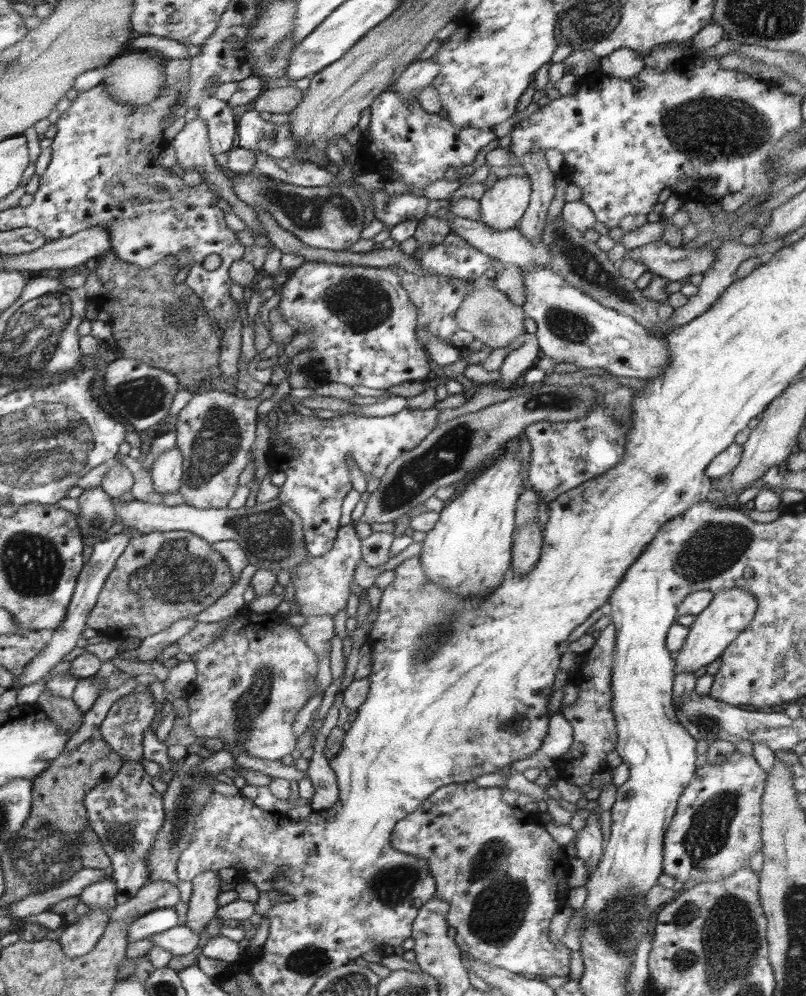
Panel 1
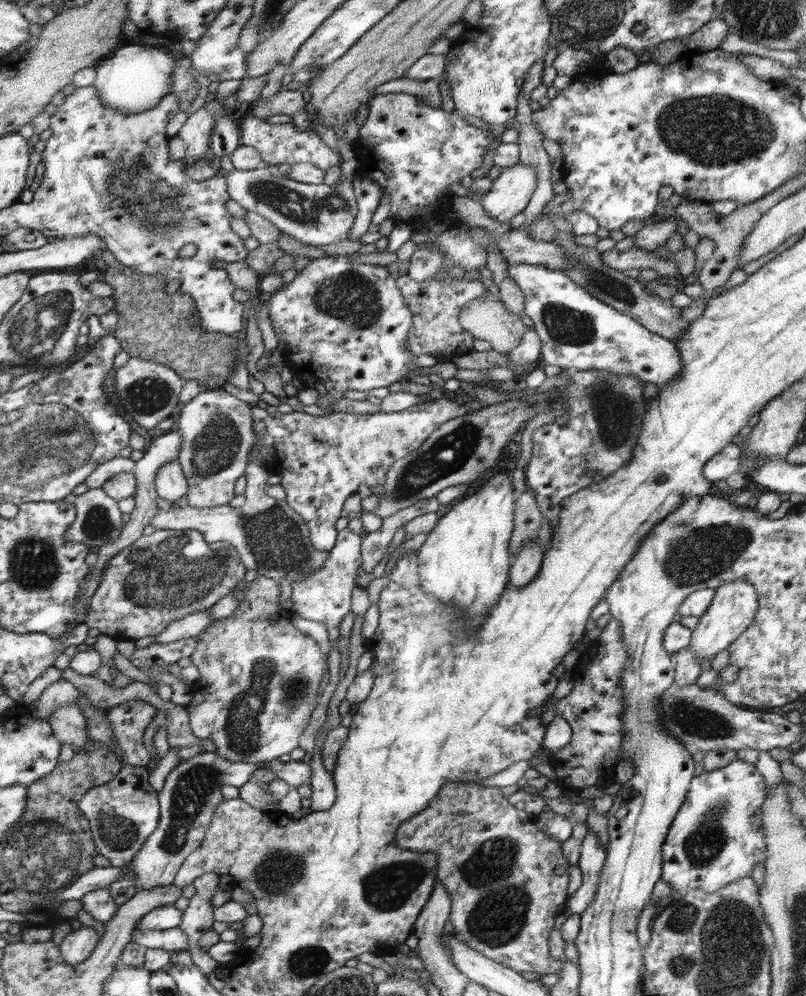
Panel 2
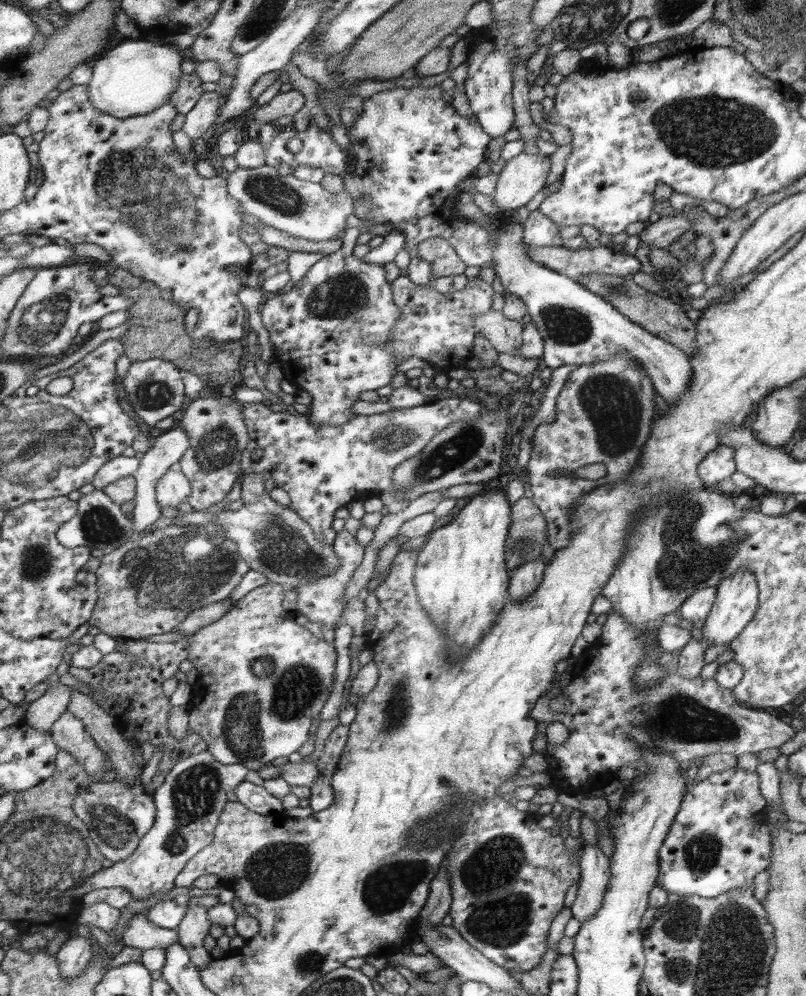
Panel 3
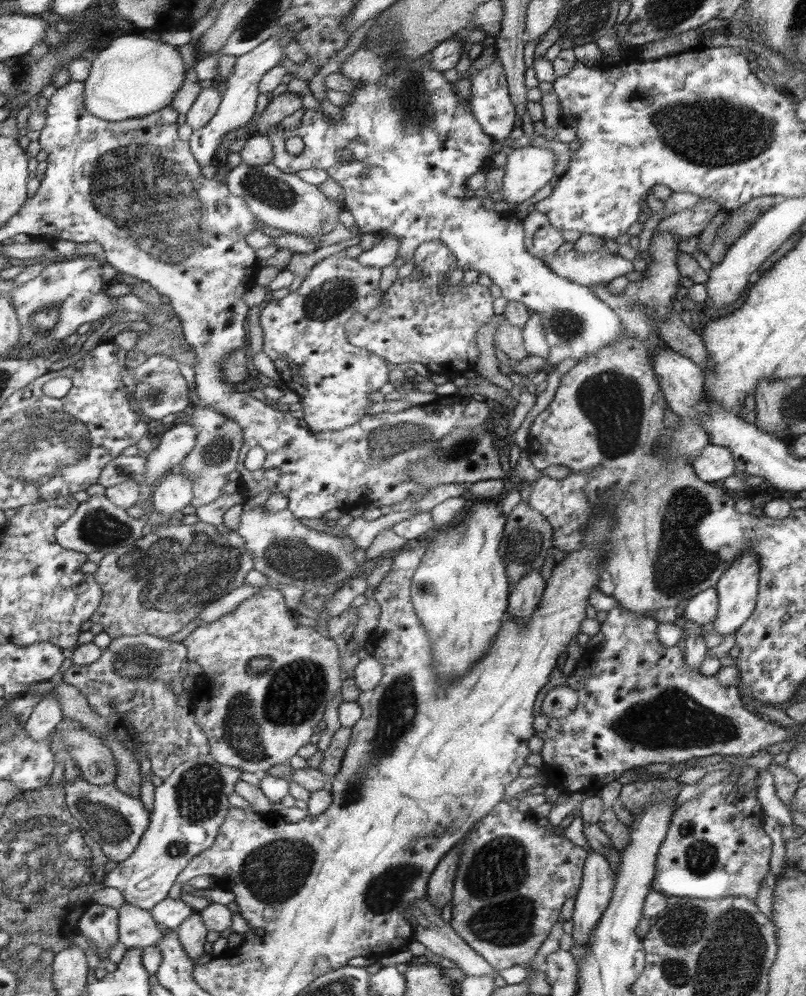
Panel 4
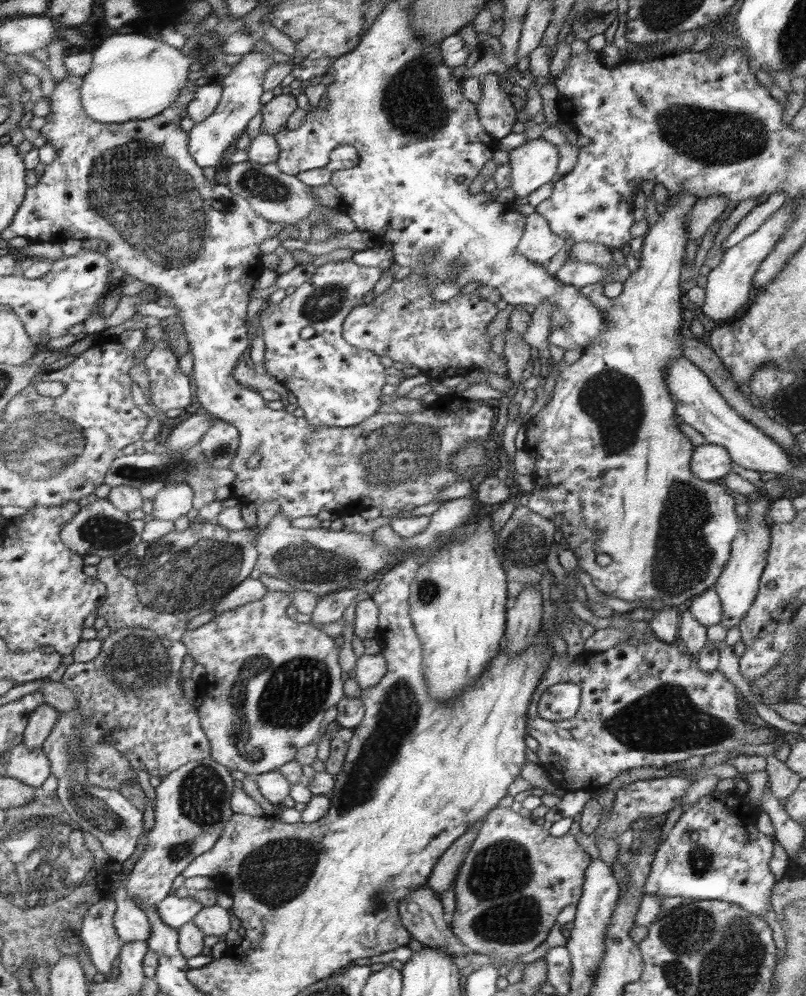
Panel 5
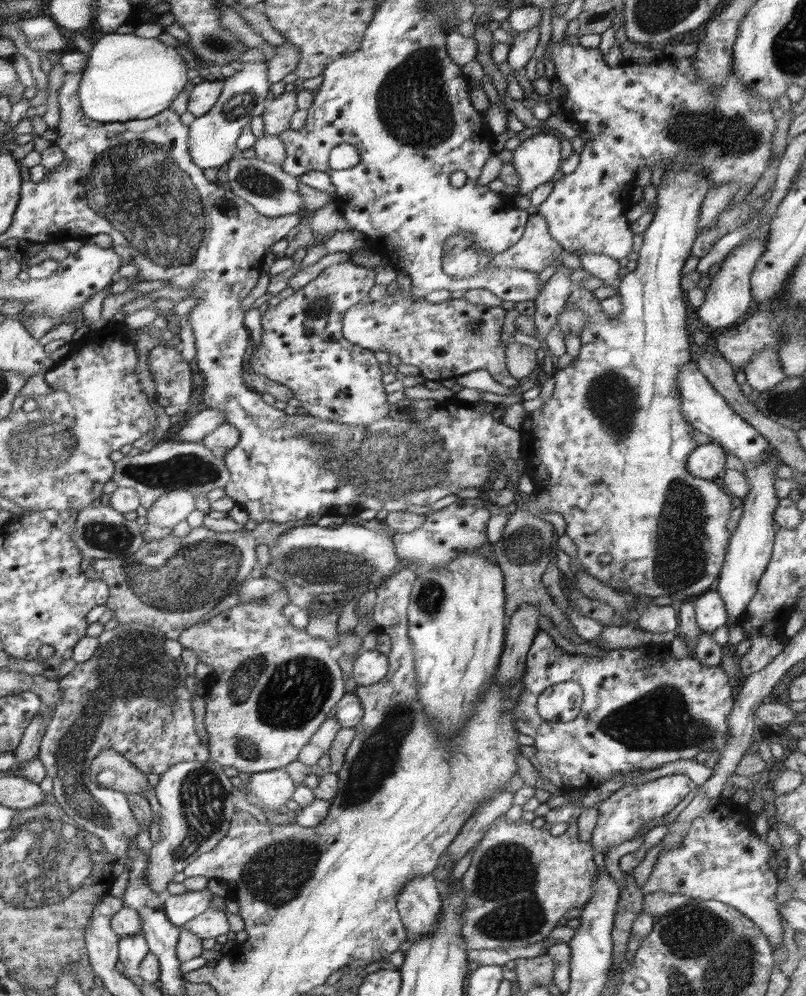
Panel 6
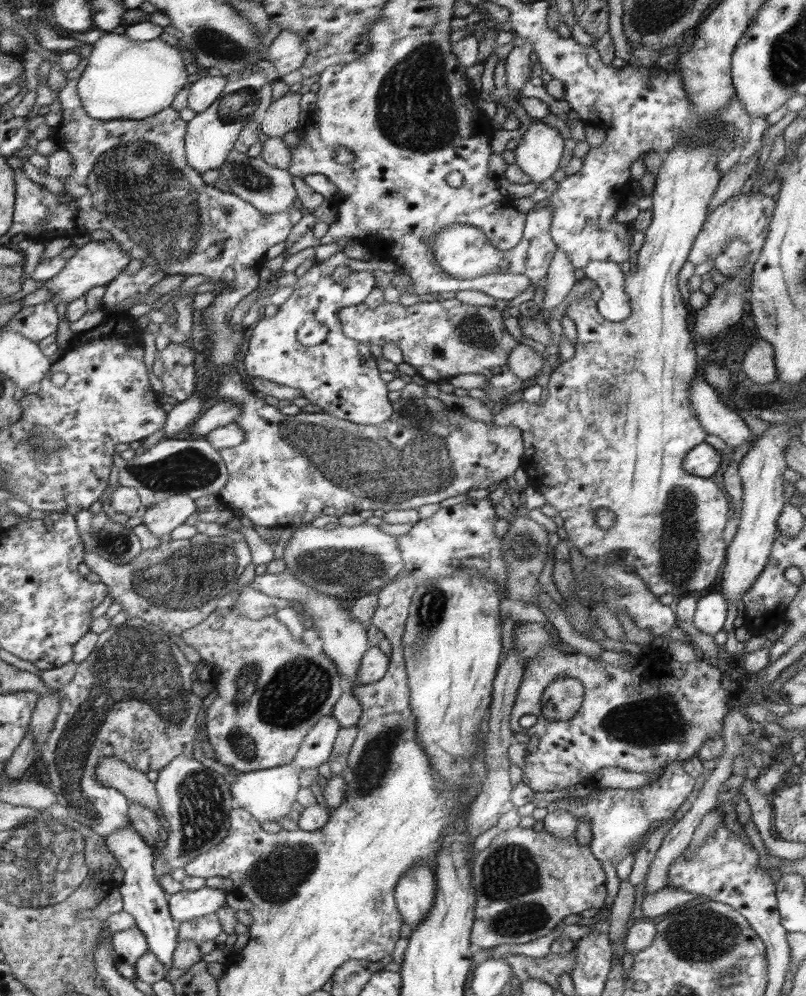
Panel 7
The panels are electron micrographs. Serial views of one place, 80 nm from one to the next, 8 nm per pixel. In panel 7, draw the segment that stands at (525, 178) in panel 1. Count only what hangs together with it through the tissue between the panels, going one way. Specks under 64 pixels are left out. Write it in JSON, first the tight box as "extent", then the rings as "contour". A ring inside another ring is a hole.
{"extent":[514,122,564,184],"contour":[[[534,122],[518,140],[519,144],[514,150],[518,166],[531,178],[531,182],[541,184],[551,178],[552,174],[560,167],[560,160],[564,154],[564,138],[559,131],[544,122]]]}

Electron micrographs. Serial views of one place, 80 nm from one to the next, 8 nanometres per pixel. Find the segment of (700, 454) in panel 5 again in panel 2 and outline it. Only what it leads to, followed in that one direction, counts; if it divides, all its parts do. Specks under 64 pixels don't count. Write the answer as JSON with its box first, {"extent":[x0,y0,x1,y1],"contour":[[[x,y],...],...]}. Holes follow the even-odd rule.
{"extent":[702,442,741,483],"contour":[[[732,442],[706,461],[702,475],[714,483],[715,480],[724,480],[734,472],[739,472],[741,464],[741,448]]]}

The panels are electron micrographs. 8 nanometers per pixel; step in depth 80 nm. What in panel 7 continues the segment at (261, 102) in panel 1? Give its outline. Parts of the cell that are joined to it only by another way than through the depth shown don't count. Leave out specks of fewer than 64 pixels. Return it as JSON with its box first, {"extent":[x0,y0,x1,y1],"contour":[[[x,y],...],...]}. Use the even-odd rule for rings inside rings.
{"extent":[261,92,300,138],"contour":[[[288,92],[279,100],[273,101],[262,118],[261,130],[269,138],[284,137],[290,130],[296,130],[300,118],[300,93]]]}

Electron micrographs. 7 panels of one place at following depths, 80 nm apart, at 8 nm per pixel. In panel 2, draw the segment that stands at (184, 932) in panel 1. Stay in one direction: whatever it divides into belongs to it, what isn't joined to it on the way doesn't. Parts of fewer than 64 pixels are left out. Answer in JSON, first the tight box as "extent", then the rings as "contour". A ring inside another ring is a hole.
{"extent":[132,926,187,953],"contour":[[[179,926],[168,930],[134,930],[132,935],[132,942],[146,946],[148,949],[162,949],[170,953],[187,951],[187,936]]]}

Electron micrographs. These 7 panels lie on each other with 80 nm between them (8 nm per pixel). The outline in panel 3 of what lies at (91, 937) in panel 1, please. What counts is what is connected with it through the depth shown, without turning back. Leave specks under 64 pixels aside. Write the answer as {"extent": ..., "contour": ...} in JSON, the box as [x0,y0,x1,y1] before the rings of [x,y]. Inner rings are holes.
{"extent":[55,936,94,978],"contour":[[[84,936],[70,937],[55,954],[60,961],[62,977],[76,978],[85,973],[86,967],[94,957],[90,938]]]}

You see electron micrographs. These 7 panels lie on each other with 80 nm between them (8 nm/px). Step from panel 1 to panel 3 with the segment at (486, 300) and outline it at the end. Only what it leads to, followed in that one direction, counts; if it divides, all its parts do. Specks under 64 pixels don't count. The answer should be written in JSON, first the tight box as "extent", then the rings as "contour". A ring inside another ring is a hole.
{"extent":[471,307,523,356],"contour":[[[491,307],[484,314],[477,314],[471,325],[482,333],[498,353],[516,356],[522,347],[523,322],[506,318],[502,311]]]}

